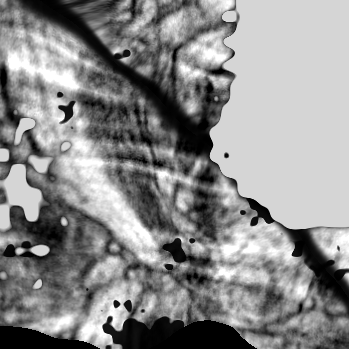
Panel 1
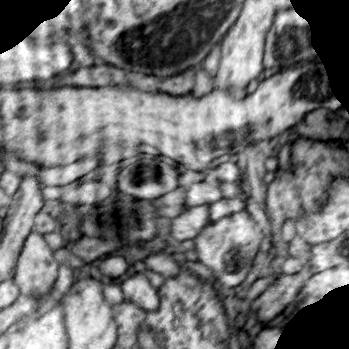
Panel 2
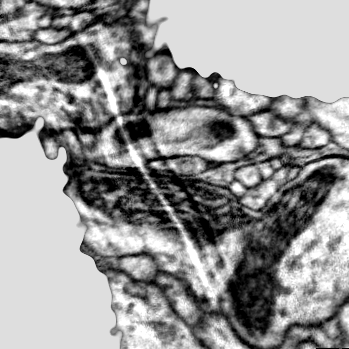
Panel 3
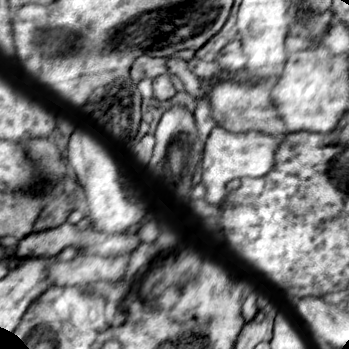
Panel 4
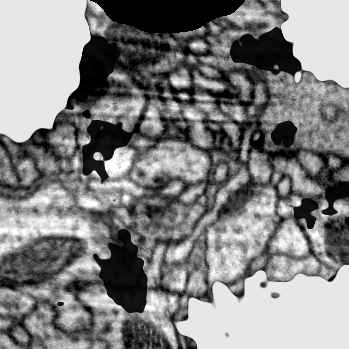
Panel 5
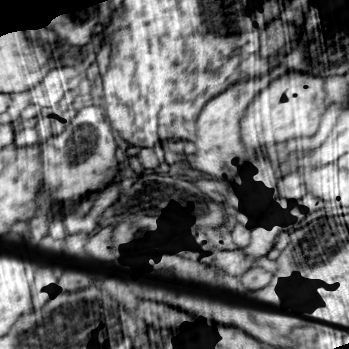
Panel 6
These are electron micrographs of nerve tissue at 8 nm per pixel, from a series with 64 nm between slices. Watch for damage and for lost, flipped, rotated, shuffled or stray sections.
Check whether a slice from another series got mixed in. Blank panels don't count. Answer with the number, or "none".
5

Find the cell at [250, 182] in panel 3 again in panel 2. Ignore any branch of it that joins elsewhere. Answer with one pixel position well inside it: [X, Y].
[44, 222]

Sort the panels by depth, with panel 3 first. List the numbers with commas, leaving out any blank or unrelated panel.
3, 4, 1, 6, 2

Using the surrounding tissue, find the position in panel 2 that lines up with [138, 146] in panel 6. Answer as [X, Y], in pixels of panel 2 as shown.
[174, 270]

